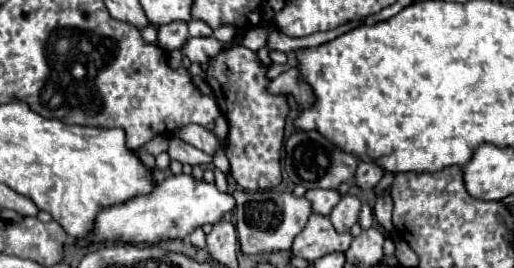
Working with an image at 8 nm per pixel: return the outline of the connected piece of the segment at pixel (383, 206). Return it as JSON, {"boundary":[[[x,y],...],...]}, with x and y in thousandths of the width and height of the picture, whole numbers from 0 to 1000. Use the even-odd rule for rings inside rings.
{"boundary":[[[759,724],[751,731],[739,731],[728,761],[728,813],[735,821],[735,836],[751,858],[751,866],[763,866],[767,858],[767,836],[763,836],[763,739]]]}

